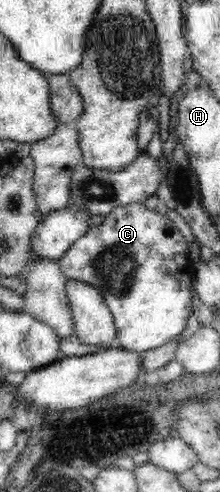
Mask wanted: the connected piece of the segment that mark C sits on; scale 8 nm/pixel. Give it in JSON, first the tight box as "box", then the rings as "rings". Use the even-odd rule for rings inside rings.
{"box":[57,202,193,354],"rings":[[[136,202],[114,207],[108,215],[105,215],[102,223],[97,226],[92,225],[82,237],[74,240],[70,249],[67,249],[57,262],[62,273],[69,280],[83,280],[86,283],[93,284],[95,288],[101,291],[102,297],[110,308],[116,324],[117,338],[120,340],[119,347],[128,351],[136,351],[140,354],[141,352],[158,349],[158,347],[162,347],[164,344],[171,343],[172,339],[175,339],[180,333],[186,331],[186,323],[192,313],[192,289],[190,285],[193,284],[193,265],[190,263],[188,251],[186,239],[172,220],[168,219],[166,214],[160,214],[157,211],[148,209],[143,205],[143,202]]]}

